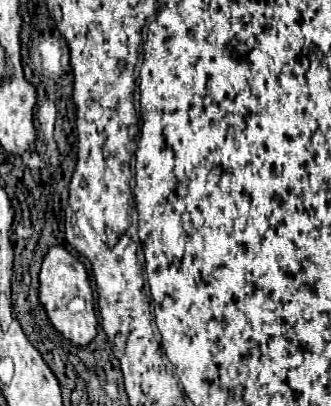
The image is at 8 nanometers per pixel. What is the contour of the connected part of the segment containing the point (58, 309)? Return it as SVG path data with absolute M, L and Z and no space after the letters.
M53 246L43 258L41 272L39 272L39 300L55 326L57 332L61 332L63 338L67 338L73 344L85 346L89 344L97 334L97 318L93 310L93 292L89 286L89 276L85 266L73 258L63 246Z

